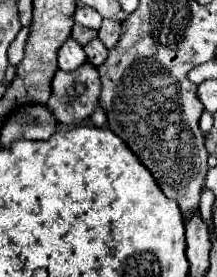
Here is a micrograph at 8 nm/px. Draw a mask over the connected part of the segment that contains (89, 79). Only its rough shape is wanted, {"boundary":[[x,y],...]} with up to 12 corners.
{"boundary":[[92,63],[56,71],[46,105],[58,123],[82,123],[98,105]]}

